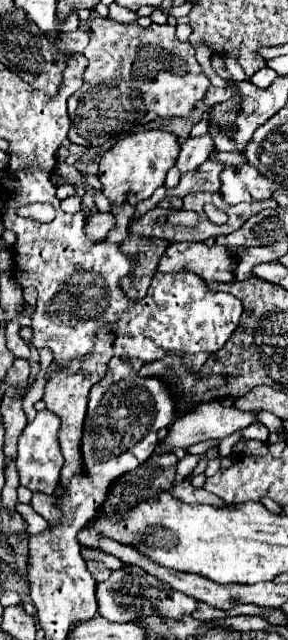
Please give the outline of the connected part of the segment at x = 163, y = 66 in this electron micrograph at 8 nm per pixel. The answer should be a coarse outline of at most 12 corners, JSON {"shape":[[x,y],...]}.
{"shape":[[93,18],[69,140],[187,116],[209,80],[169,24]]}

